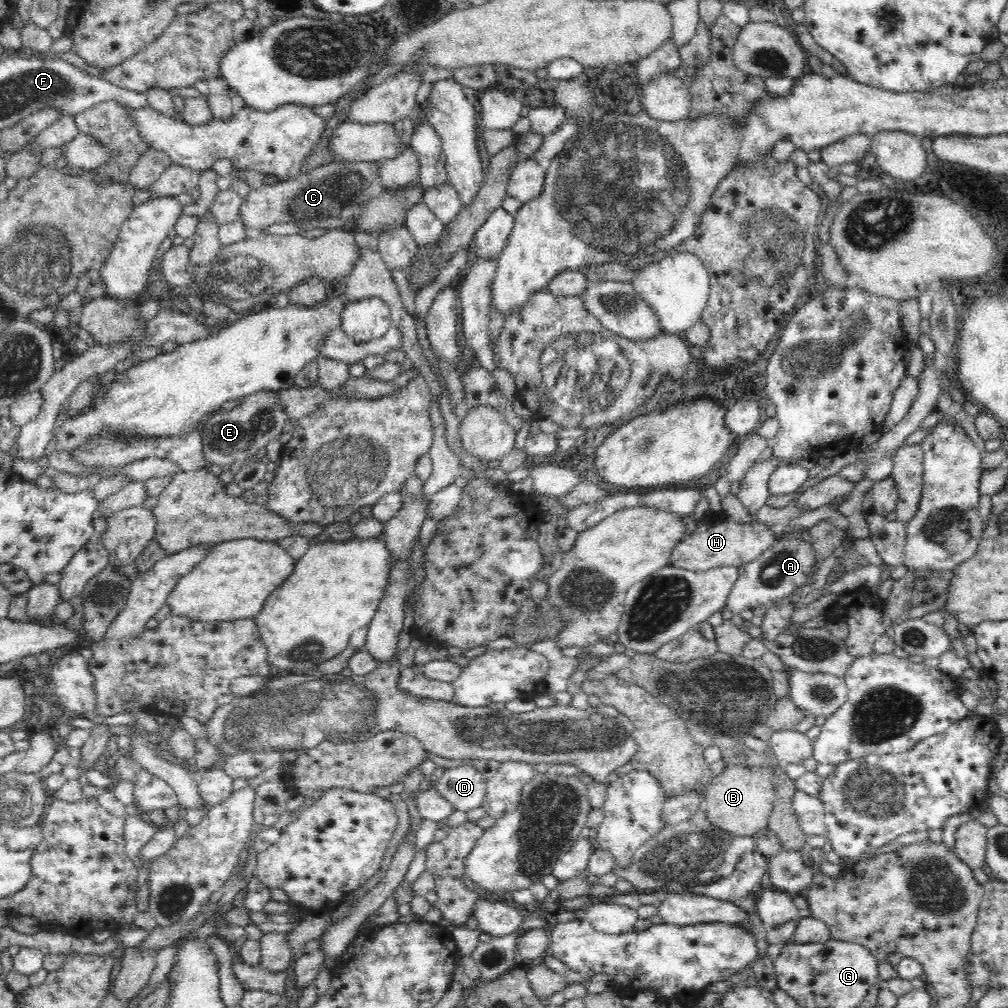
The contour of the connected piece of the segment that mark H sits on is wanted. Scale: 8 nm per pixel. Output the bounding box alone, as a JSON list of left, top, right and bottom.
[668,511,778,572]

